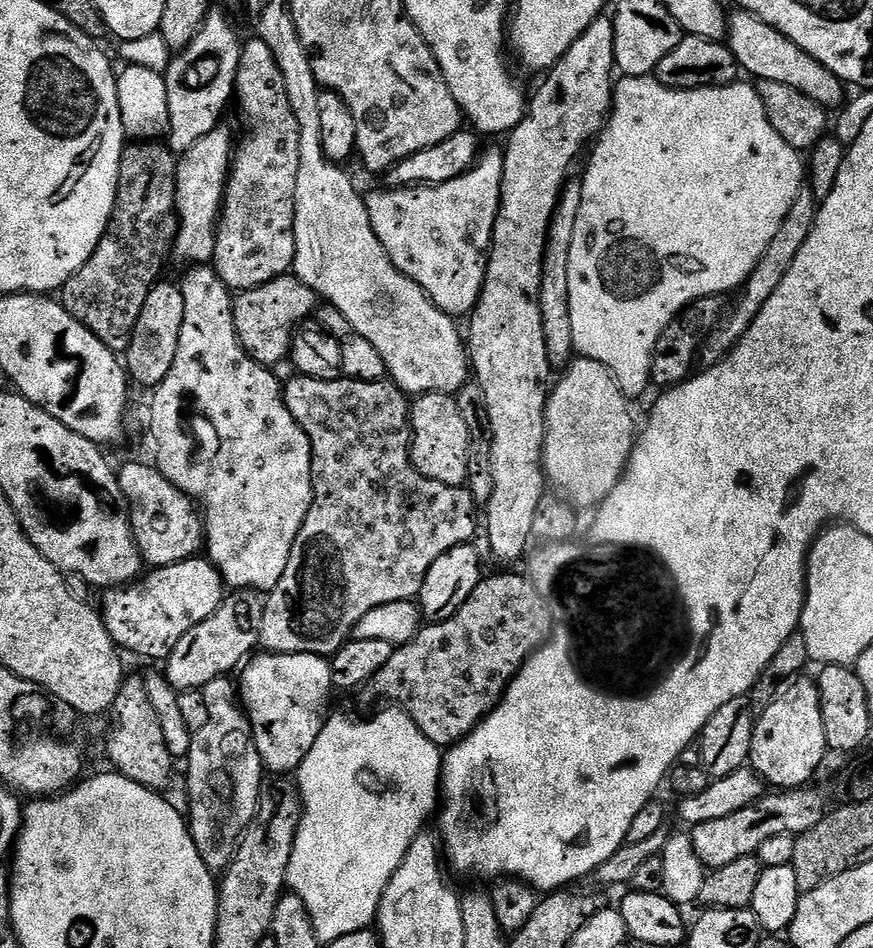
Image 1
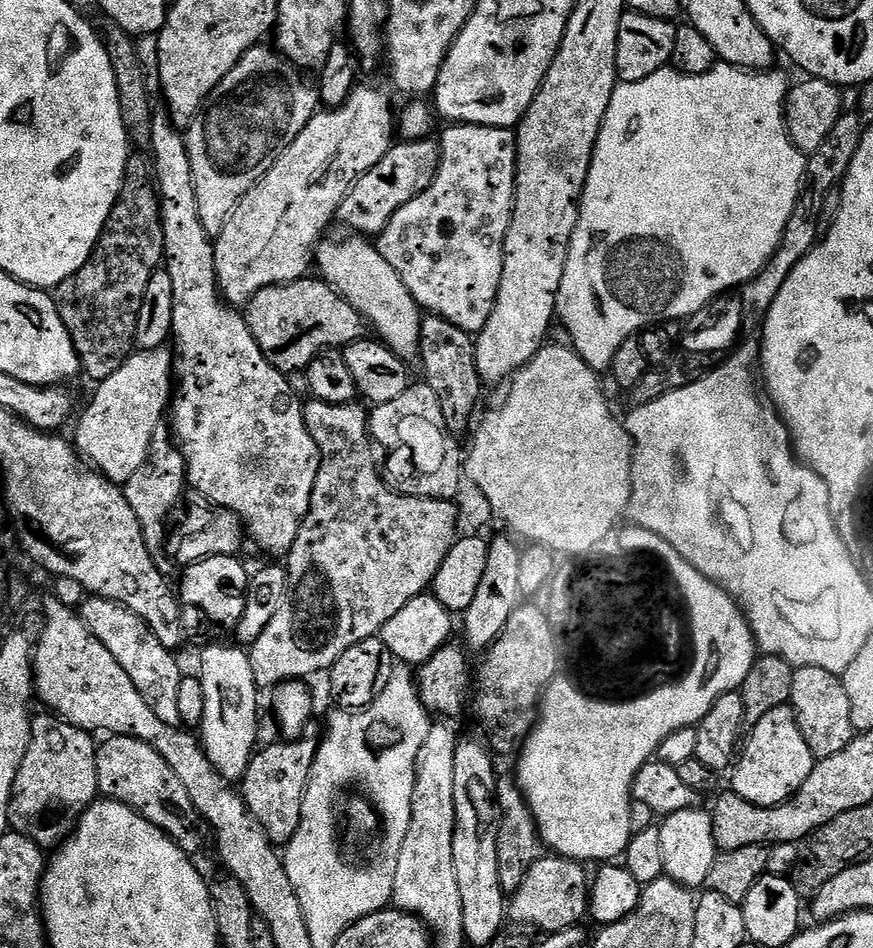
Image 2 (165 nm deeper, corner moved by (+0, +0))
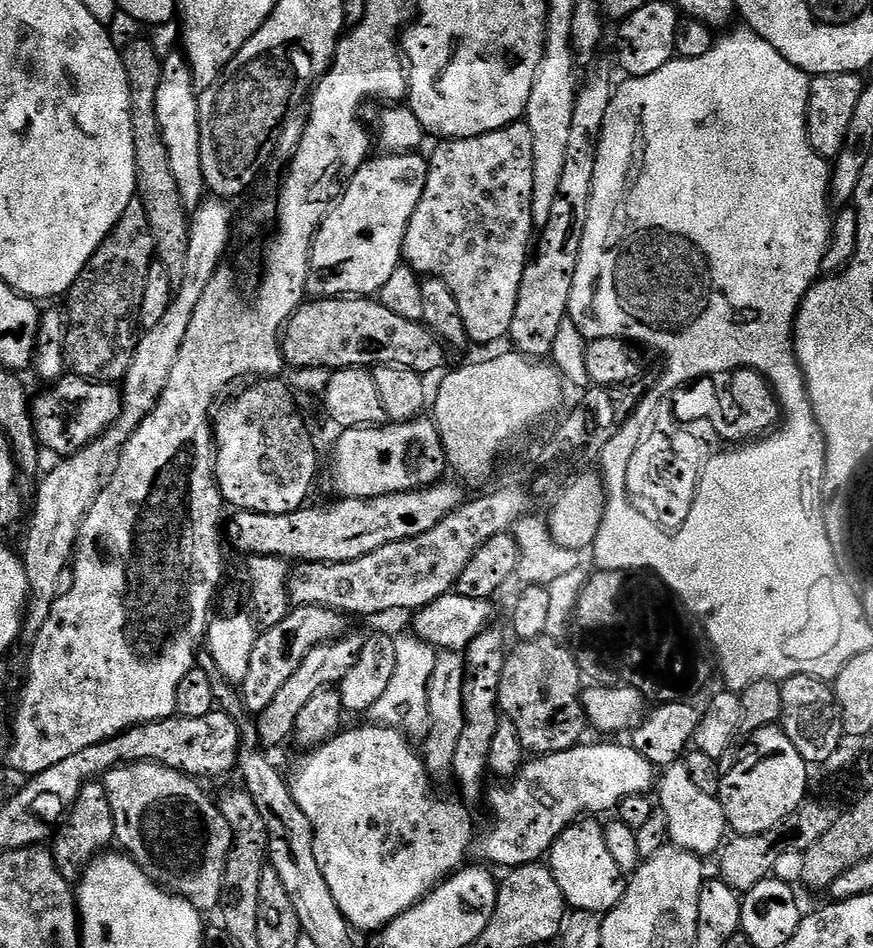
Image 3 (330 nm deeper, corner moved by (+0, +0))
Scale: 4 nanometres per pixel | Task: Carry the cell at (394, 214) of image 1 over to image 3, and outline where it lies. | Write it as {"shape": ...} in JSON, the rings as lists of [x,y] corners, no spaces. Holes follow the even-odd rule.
{"shape":[[[517,122],[499,132],[461,140],[445,139],[437,144],[440,145],[430,155],[422,202],[418,202],[418,210],[414,210],[406,230],[403,259],[421,277],[441,279],[455,294],[467,339],[472,344],[492,344],[505,339],[514,322],[522,274],[534,244],[534,138],[528,123]]]}

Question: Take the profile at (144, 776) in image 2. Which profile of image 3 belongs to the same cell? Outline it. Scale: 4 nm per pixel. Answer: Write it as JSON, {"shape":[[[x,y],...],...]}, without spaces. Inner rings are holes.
{"shape":[[[143,760],[137,764],[120,764],[116,768],[112,768],[109,772],[104,773],[102,777],[104,788],[108,792],[110,798],[110,810],[114,814],[114,822],[116,823],[115,843],[127,855],[135,860],[136,864],[144,870],[152,880],[162,888],[167,888],[170,892],[175,892],[184,900],[190,901],[195,908],[200,909],[201,913],[208,914],[211,908],[219,909],[224,899],[224,883],[226,882],[226,868],[228,866],[228,855],[232,849],[232,827],[228,821],[228,817],[222,814],[219,803],[215,799],[212,800],[199,788],[197,781],[191,776],[185,776],[183,772],[176,772],[172,768],[168,768],[164,764],[153,764],[150,760]]]}

